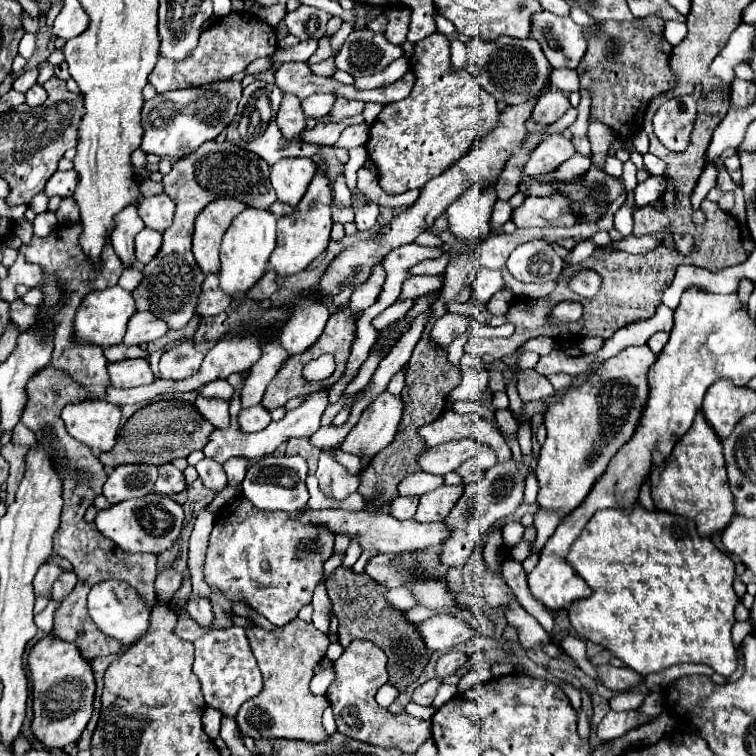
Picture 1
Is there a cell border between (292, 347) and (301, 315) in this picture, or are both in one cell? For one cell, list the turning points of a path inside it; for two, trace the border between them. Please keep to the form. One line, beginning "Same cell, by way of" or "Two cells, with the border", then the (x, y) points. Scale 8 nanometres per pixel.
Same cell, by way of (295, 346)

